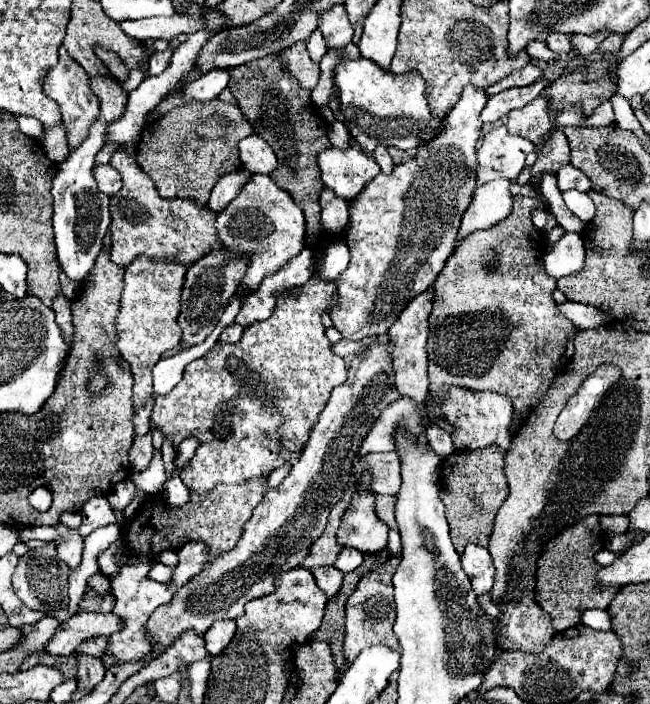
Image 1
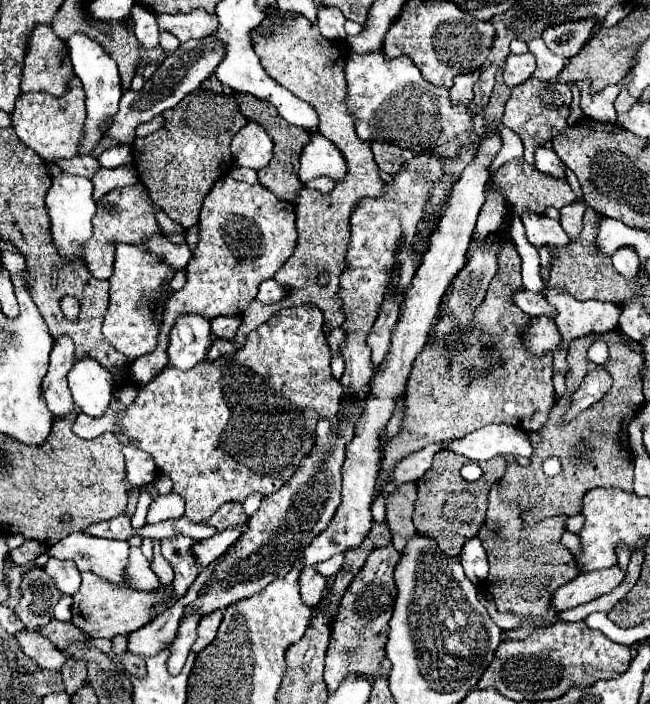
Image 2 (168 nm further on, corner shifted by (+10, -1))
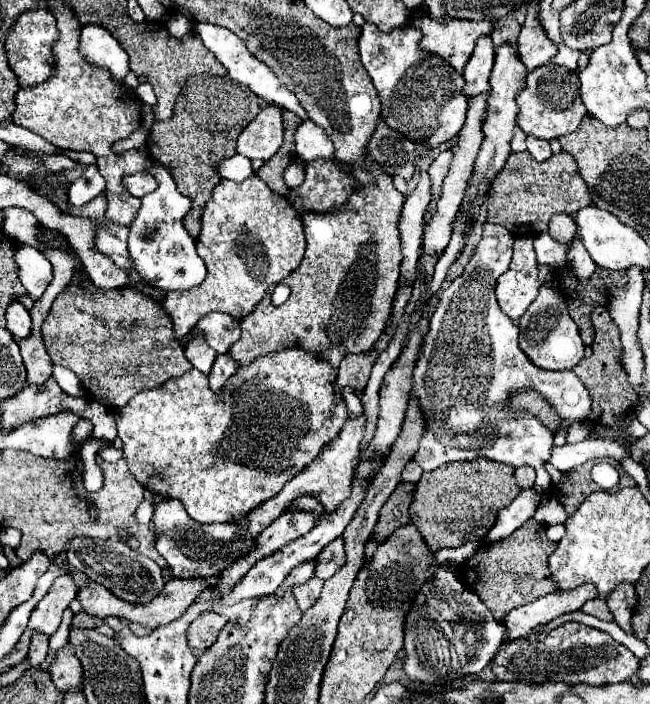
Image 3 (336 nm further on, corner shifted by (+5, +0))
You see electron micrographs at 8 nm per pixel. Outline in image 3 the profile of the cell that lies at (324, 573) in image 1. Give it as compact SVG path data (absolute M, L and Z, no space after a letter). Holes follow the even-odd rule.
M310 578L306 584L302 584L302 586L298 586L298 588L294 588L292 590L292 594L294 594L294 598L296 598L296 602L298 602L298 608L304 612L304 610L308 610L316 600L318 600L318 596L320 596L320 590L322 590L322 580L320 578Z

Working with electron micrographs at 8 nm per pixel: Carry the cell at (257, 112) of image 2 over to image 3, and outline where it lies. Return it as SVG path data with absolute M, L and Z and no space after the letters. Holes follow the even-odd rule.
M284 112L284 144L280 146L280 152L266 160L264 166L256 172L256 176L260 176L276 194L288 194L288 186L284 184L284 168L296 158L294 132L298 128L298 122L300 120L294 116L294 112Z

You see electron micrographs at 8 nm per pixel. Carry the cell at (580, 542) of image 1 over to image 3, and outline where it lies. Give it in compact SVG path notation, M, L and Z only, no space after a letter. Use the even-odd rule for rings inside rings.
M534 520L522 524L516 532L512 532L506 540L500 542L486 542L470 560L460 564L460 576L478 598L486 604L496 620L502 620L506 612L538 600L554 592L556 584L548 572L548 556L554 552L556 544L546 538L546 526Z

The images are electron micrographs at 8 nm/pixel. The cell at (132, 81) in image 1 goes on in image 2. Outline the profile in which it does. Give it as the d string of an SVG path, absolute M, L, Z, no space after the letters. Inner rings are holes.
M139 5L139 9L133 7L131 19L135 21L135 35L143 49L155 49L159 47L159 29L155 23L155 13Z

